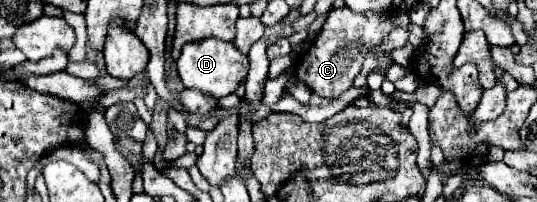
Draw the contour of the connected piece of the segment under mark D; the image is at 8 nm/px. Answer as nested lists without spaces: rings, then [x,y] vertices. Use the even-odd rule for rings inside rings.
[[[214,38],[186,44],[176,64],[178,64],[178,74],[182,78],[182,84],[186,88],[198,88],[216,98],[232,94],[242,82],[246,82],[248,76],[248,56],[242,54],[232,42],[214,40]]]

